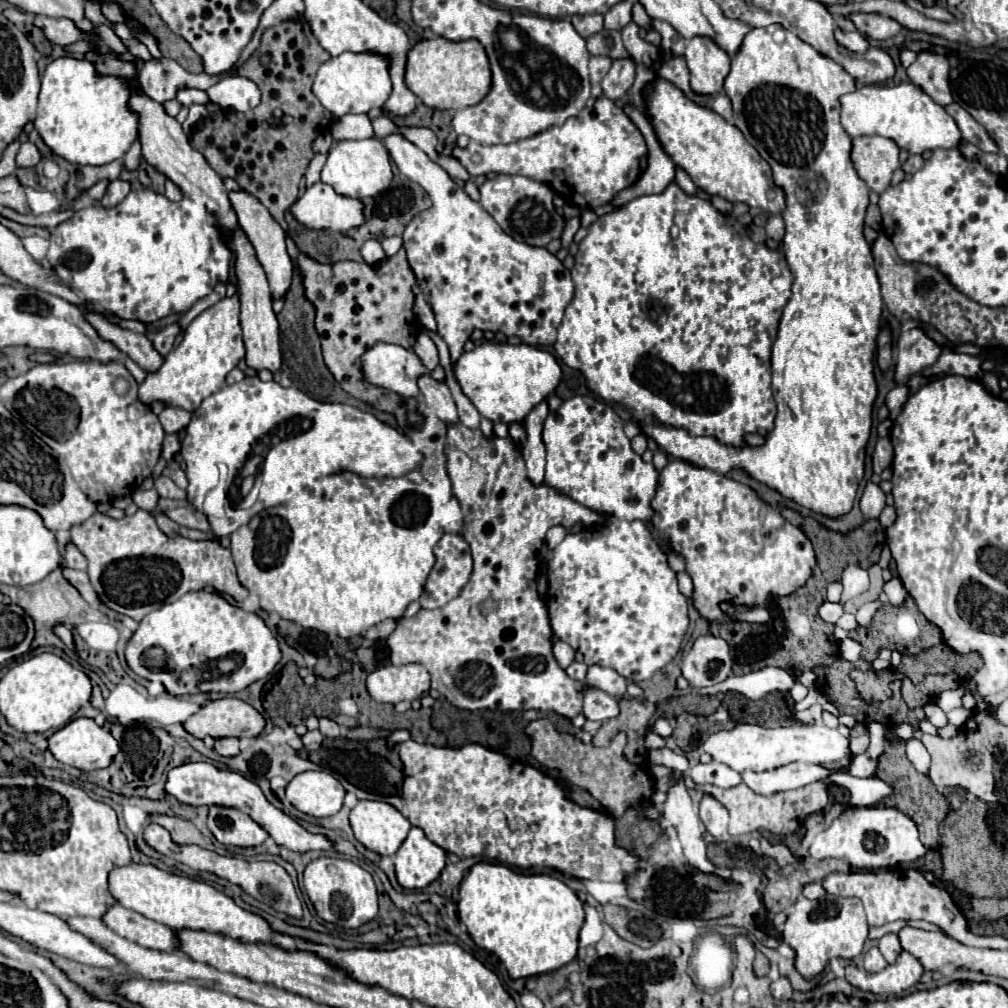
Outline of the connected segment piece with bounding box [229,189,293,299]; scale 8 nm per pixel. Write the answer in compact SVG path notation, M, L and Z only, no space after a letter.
M237 189L237 191L229 191L229 201L231 207L239 219L241 229L245 231L245 235L249 237L255 253L257 253L257 261L261 263L261 267L267 273L269 279L269 287L273 291L273 299L283 297L291 285L291 277L293 277L293 263L285 251L285 233L281 229L281 225L273 219L273 215L267 211L267 207L249 191L245 189Z

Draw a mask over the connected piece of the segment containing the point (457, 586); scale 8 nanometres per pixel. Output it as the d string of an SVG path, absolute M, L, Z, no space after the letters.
M447 533L435 545L437 563L427 577L419 603L423 609L437 609L455 599L473 573L473 557L467 541L457 533Z

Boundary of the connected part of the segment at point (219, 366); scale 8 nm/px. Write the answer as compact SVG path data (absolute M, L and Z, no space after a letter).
M239 293L221 299L205 309L185 329L183 341L165 357L161 371L149 373L145 383L139 385L139 399L145 405L163 401L169 407L181 407L193 413L201 401L225 385L227 373L245 359L245 343L239 323Z

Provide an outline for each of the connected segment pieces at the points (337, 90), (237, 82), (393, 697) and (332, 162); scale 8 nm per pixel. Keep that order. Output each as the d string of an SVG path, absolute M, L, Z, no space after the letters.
M345 51L337 57L331 57L319 67L313 83L313 93L317 95L321 105L329 109L335 117L343 117L347 113L367 113L373 107L383 107L391 95L389 65L389 57L379 53Z
M227 75L217 85L207 89L211 101L219 103L223 109L233 111L251 111L259 105L261 91L259 87L241 75Z
M407 663L407 665L385 665L379 667L377 671L373 671L367 677L367 691L369 695L377 701L377 703L399 703L399 701L413 701L417 699L421 693L429 691L429 673L423 665L419 663Z
M375 137L363 141L333 141L333 147L327 155L327 163L321 171L321 181L331 185L339 195L349 195L359 199L389 189L391 179L393 179L393 171L391 171L389 153Z

